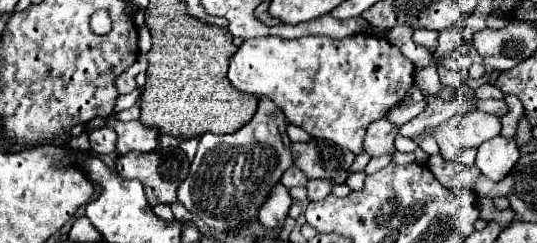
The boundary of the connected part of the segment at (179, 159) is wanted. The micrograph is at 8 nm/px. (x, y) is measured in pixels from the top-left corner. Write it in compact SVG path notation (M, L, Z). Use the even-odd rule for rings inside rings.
M180 146L158 148L158 150L152 150L152 152L146 152L146 154L130 152L130 154L118 156L116 172L122 178L142 182L144 190L146 190L146 198L152 206L156 206L160 202L162 204L174 204L176 202L176 188L180 186L180 180L184 180L184 176L188 176L188 172L190 172L190 160L186 158L186 154Z

